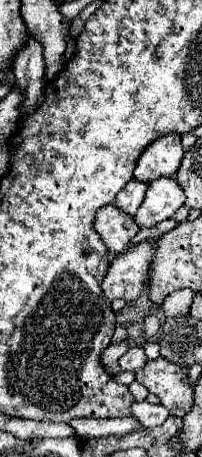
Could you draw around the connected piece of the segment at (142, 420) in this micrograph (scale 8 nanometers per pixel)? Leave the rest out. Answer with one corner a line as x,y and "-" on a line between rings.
137,400
131,404
131,416
141,424
141,426
159,426
167,420
167,408
159,404
149,404
147,400

